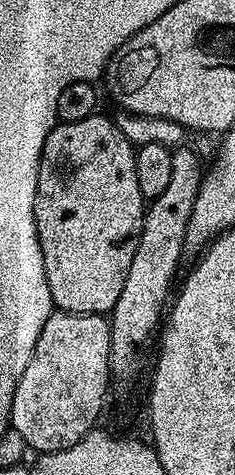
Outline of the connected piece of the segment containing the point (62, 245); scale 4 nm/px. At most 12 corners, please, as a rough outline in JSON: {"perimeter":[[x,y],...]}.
{"perimeter":[[103,114],[57,123],[34,217],[55,309],[114,311],[147,205]]}

